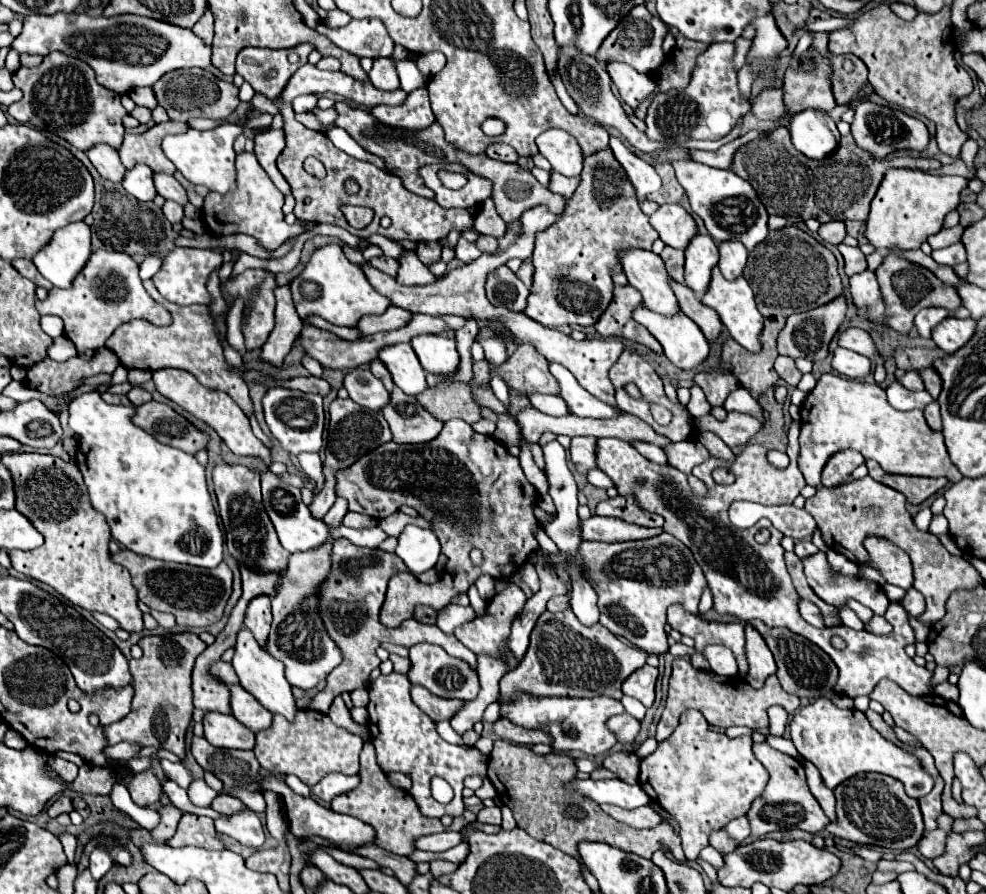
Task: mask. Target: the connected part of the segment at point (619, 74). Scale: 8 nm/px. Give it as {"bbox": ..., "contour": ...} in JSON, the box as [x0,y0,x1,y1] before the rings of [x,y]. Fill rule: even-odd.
{"bbox":[607,64,657,110],"contour":[[[609,64],[607,72],[611,72],[611,80],[619,88],[623,102],[627,102],[633,110],[639,108],[639,104],[657,88],[651,76],[637,72],[627,64]]]}

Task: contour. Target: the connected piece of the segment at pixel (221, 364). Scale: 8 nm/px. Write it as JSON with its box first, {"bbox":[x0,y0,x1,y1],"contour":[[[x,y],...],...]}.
{"bbox":[105,280,255,416],"contour":[[[145,280],[143,286],[155,302],[159,302],[171,312],[171,324],[155,326],[149,320],[131,320],[129,324],[121,325],[113,332],[111,338],[105,342],[105,346],[119,356],[125,368],[139,368],[139,370],[151,370],[151,372],[161,368],[179,368],[179,370],[191,372],[203,386],[229,394],[237,402],[237,406],[247,416],[251,416],[255,410],[253,410],[253,400],[249,396],[249,388],[241,376],[229,372],[229,364],[223,360],[223,348],[215,334],[213,318],[207,306],[199,306],[199,304],[177,306],[167,302],[157,292],[153,280]]]}

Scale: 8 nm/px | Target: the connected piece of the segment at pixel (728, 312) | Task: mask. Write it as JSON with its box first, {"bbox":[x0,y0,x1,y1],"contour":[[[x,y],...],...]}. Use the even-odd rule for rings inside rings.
{"bbox":[703,268,763,352],"contour":[[[715,268],[713,270],[713,278],[711,278],[711,286],[707,290],[707,294],[703,296],[703,304],[707,304],[709,308],[713,308],[721,322],[725,322],[725,328],[729,330],[731,338],[735,338],[743,348],[747,348],[749,352],[759,352],[761,350],[761,332],[763,332],[763,316],[757,310],[755,304],[755,296],[751,286],[747,284],[745,278],[737,278],[733,282],[725,280],[723,274]]]}

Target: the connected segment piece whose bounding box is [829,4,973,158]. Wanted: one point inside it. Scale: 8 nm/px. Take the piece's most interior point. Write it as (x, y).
(911, 64)

